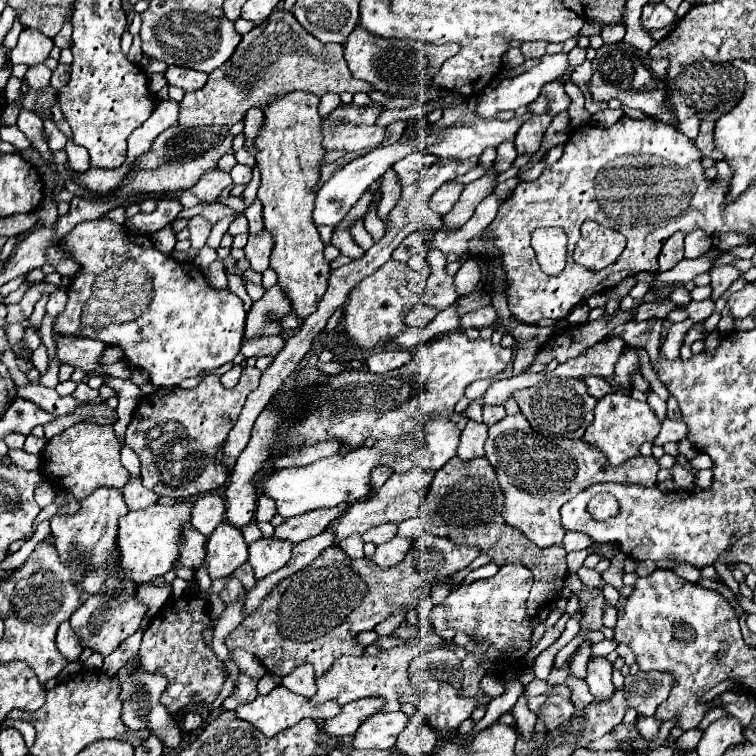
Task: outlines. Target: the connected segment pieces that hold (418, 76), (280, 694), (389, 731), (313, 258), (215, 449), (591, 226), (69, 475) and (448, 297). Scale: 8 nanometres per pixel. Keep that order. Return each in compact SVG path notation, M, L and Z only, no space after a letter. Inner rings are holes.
M359 24L355 30L347 36L345 44L345 60L349 64L349 70L355 78L369 82L375 90L389 94L391 98L417 98L417 100L435 100L441 96L441 90L433 88L431 82L435 74L439 72L441 64L455 56L459 52L459 44L427 44L427 42L403 42L403 40L391 40L371 34L369 30L361 28Z
M277 686L273 688L267 696L257 696L253 702L249 704L243 704L235 710L237 718L253 724L257 730L261 730L265 736L275 736L279 734L281 730L285 730L287 726L293 726L297 724L299 720L303 718L313 718L313 720L327 720L327 718L333 718L341 712L339 704L335 704L333 700L331 702L323 702L323 704L311 704L307 698L299 696L299 694L293 694L291 690L287 690L285 686Z
M391 712L391 714L373 714L369 716L361 728L353 736L353 748L379 748L389 750L395 746L399 732L407 726L409 718L403 712Z
M289 92L285 96L277 96L271 100L263 112L265 120L261 124L261 130L255 138L255 160L257 168L261 172L261 186L257 192L257 198L263 202L263 218L265 218L265 230L275 238L275 248L271 254L271 268L277 272L277 282L283 284L283 290L293 302L293 310L297 316L307 318L311 312L317 310L317 304L321 302L325 290L327 290L327 280L329 280L329 264L323 258L323 242L319 238L319 232L313 224L313 208L315 208L315 186L321 178L321 164L323 164L323 148L319 144L319 124L321 116L317 112L319 98L309 92Z
M247 366L239 378L239 384L233 390L223 388L217 374L209 374L199 382L199 386L191 390L183 390L177 386L157 388L153 394L143 396L133 412L133 420L125 434L127 446L135 450L137 456L141 458L143 486L153 490L157 496L171 496L171 498L193 498L197 494L221 488L227 480L227 472L225 468L219 468L219 444L223 444L227 432L239 418L247 394L259 386L259 378L261 372L257 368Z
M585 222L581 226L581 238L575 246L575 262L591 268L603 270L613 264L625 250L625 236L613 228L603 228L597 222Z
M75 424L69 430L65 430L63 434L49 440L49 444L43 452L41 472L43 472L45 480L51 482L55 488L65 488L77 500L83 500L101 486L121 490L127 484L129 472L121 466L119 452L121 452L121 446L119 446L113 426Z
M429 250L429 266L431 266L431 276L427 282L427 290L421 298L421 302L425 306L435 308L437 312L445 310L447 306L451 306L457 300L455 294L455 286L453 286L453 276L449 276L445 272L447 260L443 256L443 252L439 250Z

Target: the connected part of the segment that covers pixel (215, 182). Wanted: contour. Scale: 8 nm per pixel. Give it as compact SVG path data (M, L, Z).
M215 166L213 170L205 172L201 176L201 180L191 190L201 198L201 202L213 202L221 194L221 190L229 188L231 184L233 184L231 182L231 174L229 172L223 172L223 170L219 170Z

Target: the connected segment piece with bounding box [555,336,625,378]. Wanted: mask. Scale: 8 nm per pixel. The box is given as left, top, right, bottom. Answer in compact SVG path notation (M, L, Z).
M605 338L599 344L587 348L587 354L579 354L577 358L563 362L555 368L555 376L571 376L571 378L579 378L579 376L599 376L599 378L609 378L613 368L615 368L615 360L619 358L619 352L623 352L625 342L621 338Z

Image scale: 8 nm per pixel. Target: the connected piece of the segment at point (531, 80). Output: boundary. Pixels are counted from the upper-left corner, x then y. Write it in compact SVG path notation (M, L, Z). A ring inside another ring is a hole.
M561 52L561 54L547 54L539 60L537 66L529 68L527 72L515 76L515 78L507 78L503 80L497 90L491 90L491 88L485 88L481 94L479 94L479 104L477 104L477 110L473 112L475 116L479 118L497 118L499 112L503 110L517 110L519 106L527 106L531 104L539 94L541 94L541 88L549 82L555 82L555 80L561 80L563 76L567 76L571 72L571 64L567 60L567 54Z

